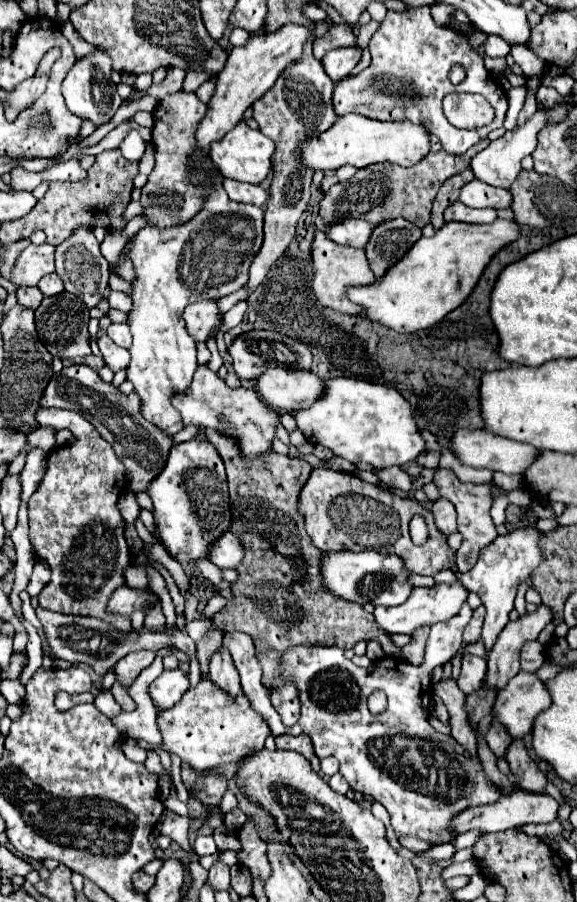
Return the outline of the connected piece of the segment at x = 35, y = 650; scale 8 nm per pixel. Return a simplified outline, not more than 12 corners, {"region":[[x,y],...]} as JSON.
{"region":[[23,619],[28,633],[29,660],[20,675],[25,685],[42,666],[43,639],[36,628]]}

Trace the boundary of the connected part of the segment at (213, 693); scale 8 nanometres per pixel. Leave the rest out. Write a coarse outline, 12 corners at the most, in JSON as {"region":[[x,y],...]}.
{"region":[[210,680],[158,714],[158,750],[194,772],[236,764],[270,728]]}

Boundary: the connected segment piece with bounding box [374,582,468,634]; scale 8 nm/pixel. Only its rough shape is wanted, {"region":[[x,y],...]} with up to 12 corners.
{"region":[[452,586],[414,588],[400,606],[376,606],[390,634],[452,618],[468,592]]}

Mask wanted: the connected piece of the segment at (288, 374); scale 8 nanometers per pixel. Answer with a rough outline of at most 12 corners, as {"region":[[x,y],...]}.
{"region":[[268,368],[256,378],[262,400],[282,412],[310,406],[322,378]]}

